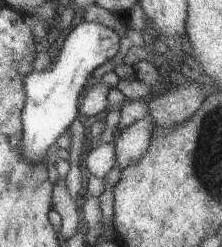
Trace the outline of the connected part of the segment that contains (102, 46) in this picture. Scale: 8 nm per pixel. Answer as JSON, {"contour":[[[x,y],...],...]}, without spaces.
{"contour":[[[83,21],[74,26],[59,46],[57,60],[51,70],[31,71],[24,76],[24,105],[21,109],[21,154],[28,163],[45,165],[45,153],[57,137],[67,130],[78,114],[79,101],[91,72],[113,58],[119,48],[120,36],[107,25]]]}

